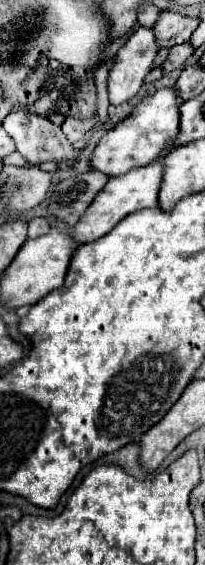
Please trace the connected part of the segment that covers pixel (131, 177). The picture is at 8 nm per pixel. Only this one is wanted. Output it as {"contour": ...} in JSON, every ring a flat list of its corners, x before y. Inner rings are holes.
{"contour":[[156,161,146,167,132,169,126,175,112,177,106,183,106,187,102,189,102,193,98,193,98,199,94,199,94,205,90,205,90,211,86,211,84,217,80,217,78,225,74,225,74,237,78,237,78,241,82,241,82,243,96,241,102,235,110,233,130,213,146,209,146,207,156,207,162,175,164,175,164,165,160,161]]}

